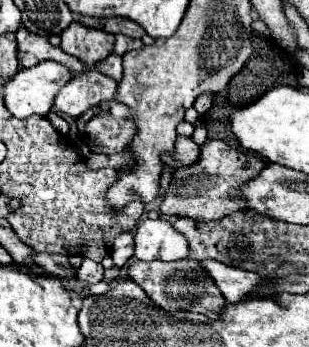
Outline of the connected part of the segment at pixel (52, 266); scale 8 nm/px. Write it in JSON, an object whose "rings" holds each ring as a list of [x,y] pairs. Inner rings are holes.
{"rings":[[[39,253],[39,257],[35,257],[35,263],[41,265],[49,275],[59,277],[59,279],[71,279],[77,277],[77,269],[71,269],[69,257],[67,255],[53,255],[53,253]]]}

